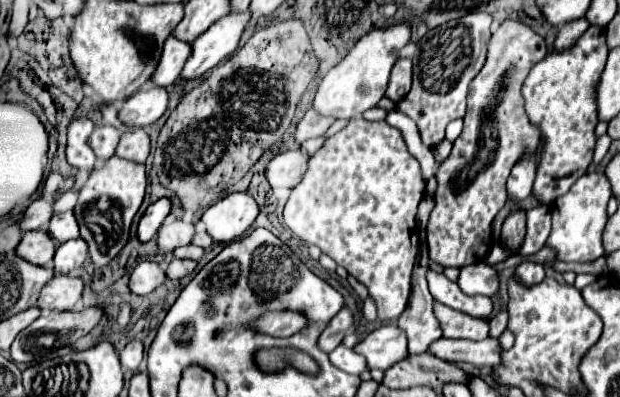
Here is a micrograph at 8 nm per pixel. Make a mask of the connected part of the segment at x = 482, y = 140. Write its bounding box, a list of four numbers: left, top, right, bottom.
[428,20,548,268]

